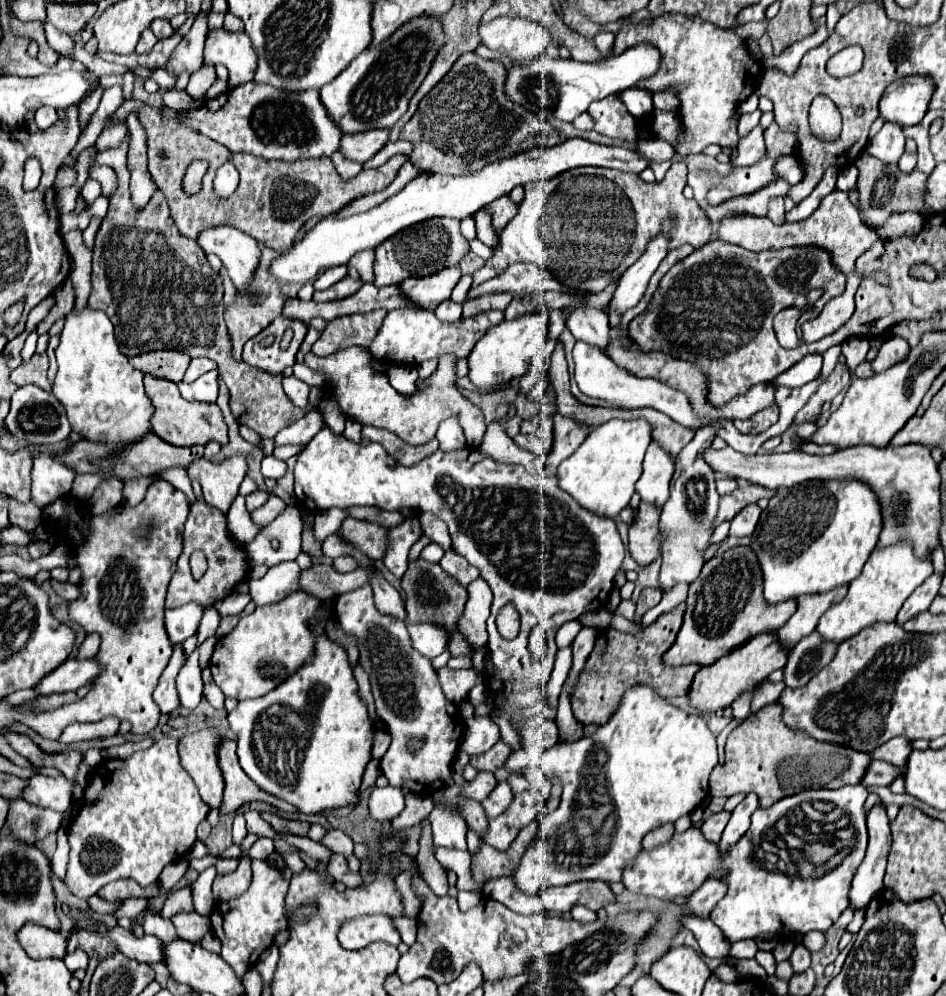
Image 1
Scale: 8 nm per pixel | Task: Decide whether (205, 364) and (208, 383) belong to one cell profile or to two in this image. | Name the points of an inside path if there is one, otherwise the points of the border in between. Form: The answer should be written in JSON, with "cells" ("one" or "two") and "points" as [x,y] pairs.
{"cells":"two","points":[[183,380],[186,383],[193,383],[204,373],[217,370]]}

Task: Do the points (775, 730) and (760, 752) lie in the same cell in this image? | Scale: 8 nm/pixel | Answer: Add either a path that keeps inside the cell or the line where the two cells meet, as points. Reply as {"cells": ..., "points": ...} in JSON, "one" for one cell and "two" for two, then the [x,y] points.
{"cells":"one","points":[[767,739]]}

